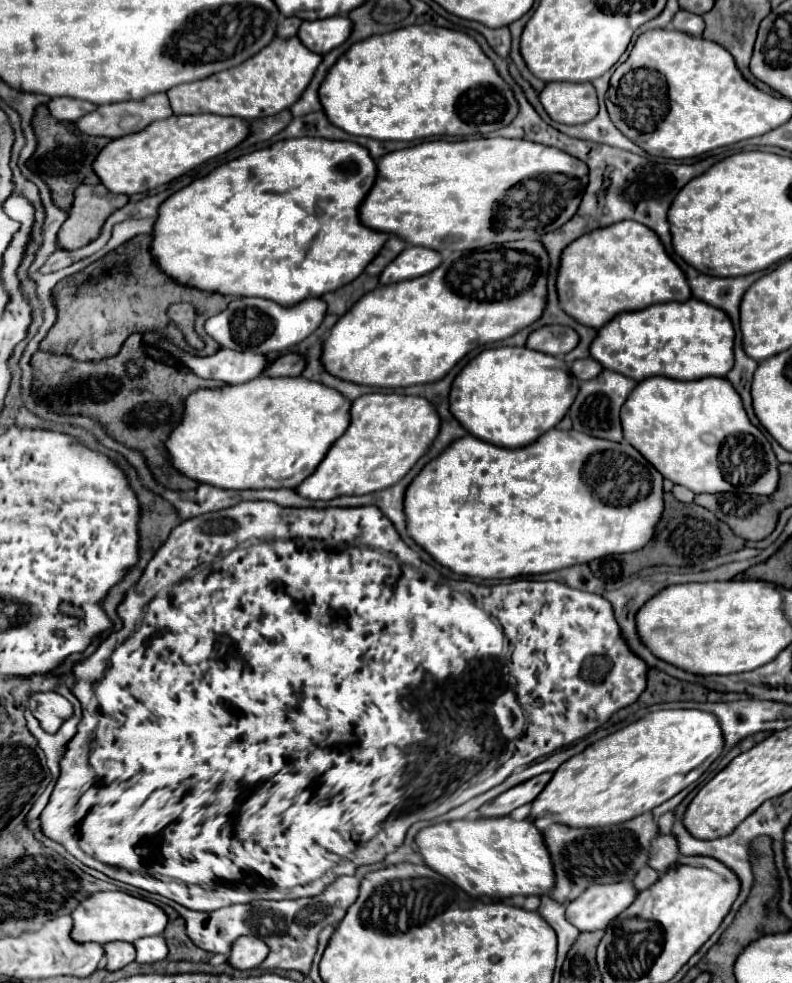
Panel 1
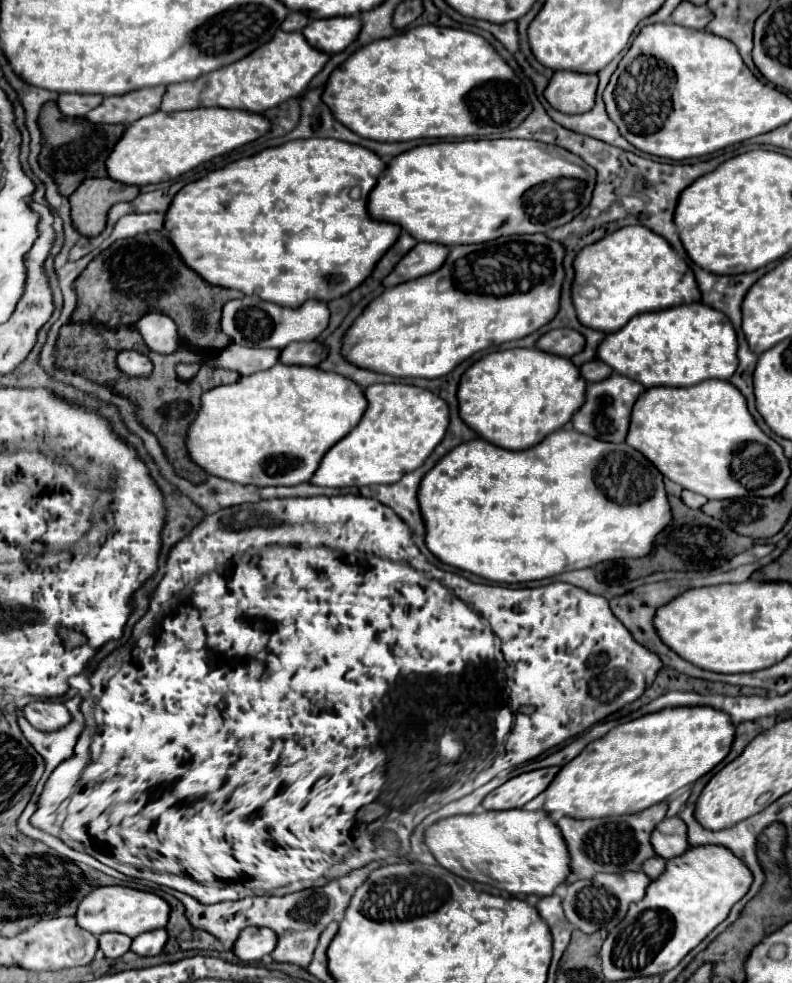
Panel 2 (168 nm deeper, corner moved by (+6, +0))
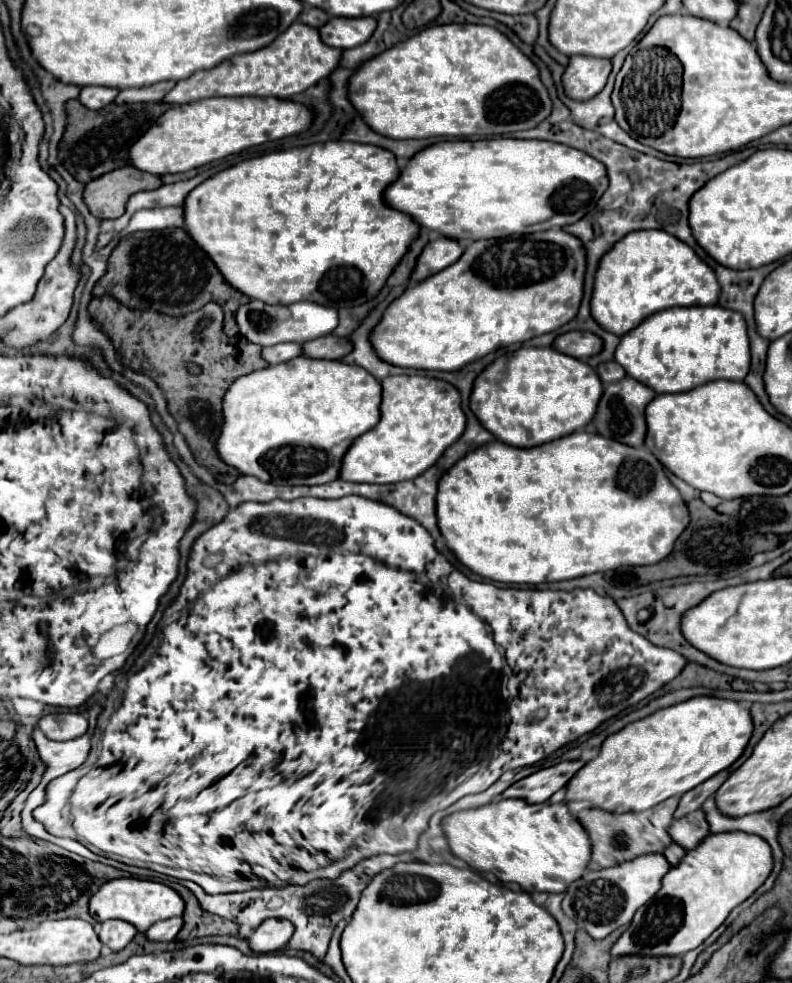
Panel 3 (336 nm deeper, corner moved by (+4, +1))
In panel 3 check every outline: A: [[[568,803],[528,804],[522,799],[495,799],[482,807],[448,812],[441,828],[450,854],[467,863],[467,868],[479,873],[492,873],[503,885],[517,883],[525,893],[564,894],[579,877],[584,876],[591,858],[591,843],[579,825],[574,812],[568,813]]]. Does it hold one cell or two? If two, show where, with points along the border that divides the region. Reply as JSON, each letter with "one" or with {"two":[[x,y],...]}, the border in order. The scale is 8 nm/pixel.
{"A":"one"}

